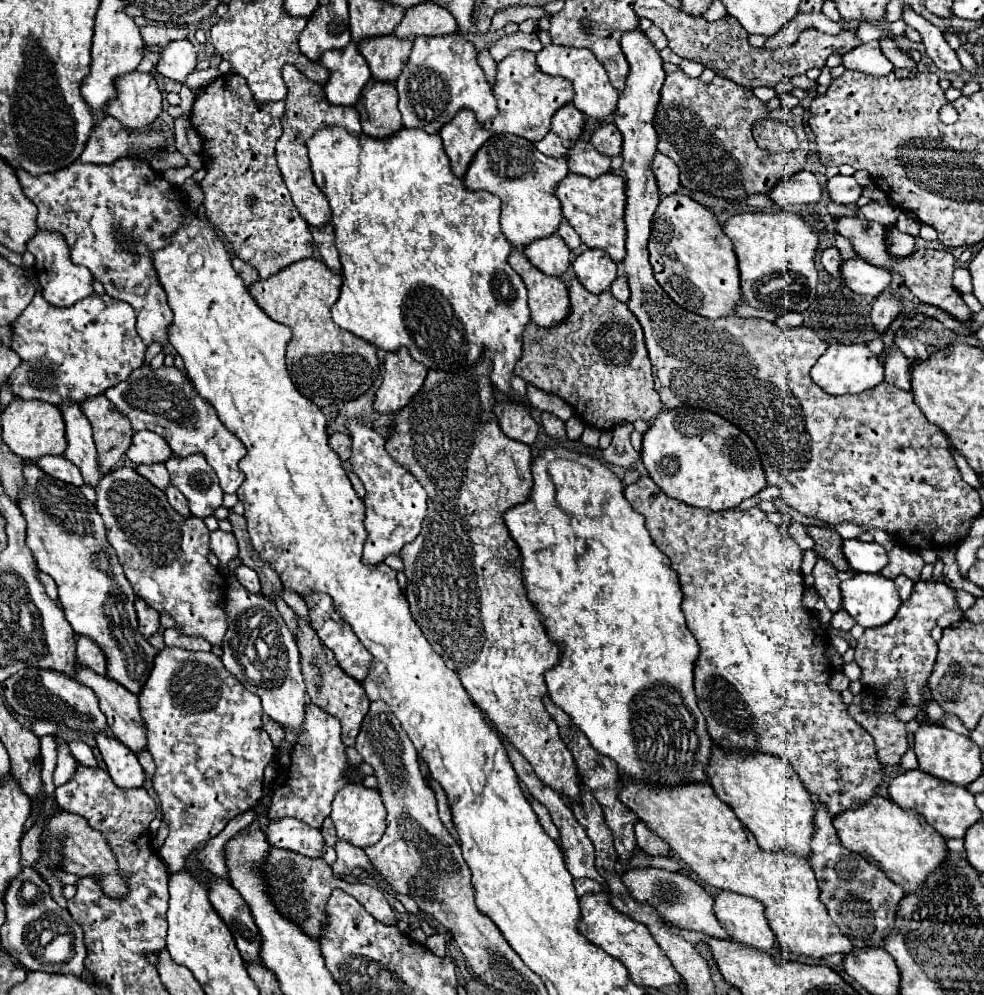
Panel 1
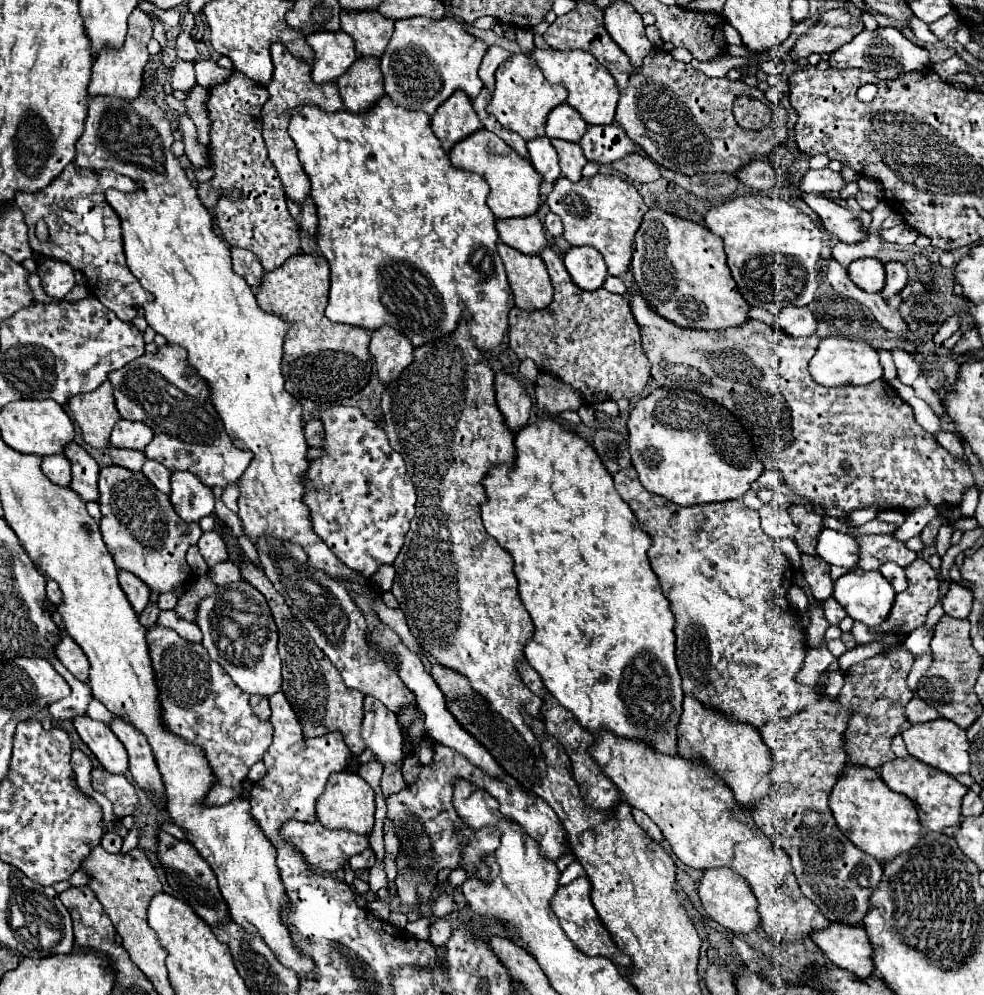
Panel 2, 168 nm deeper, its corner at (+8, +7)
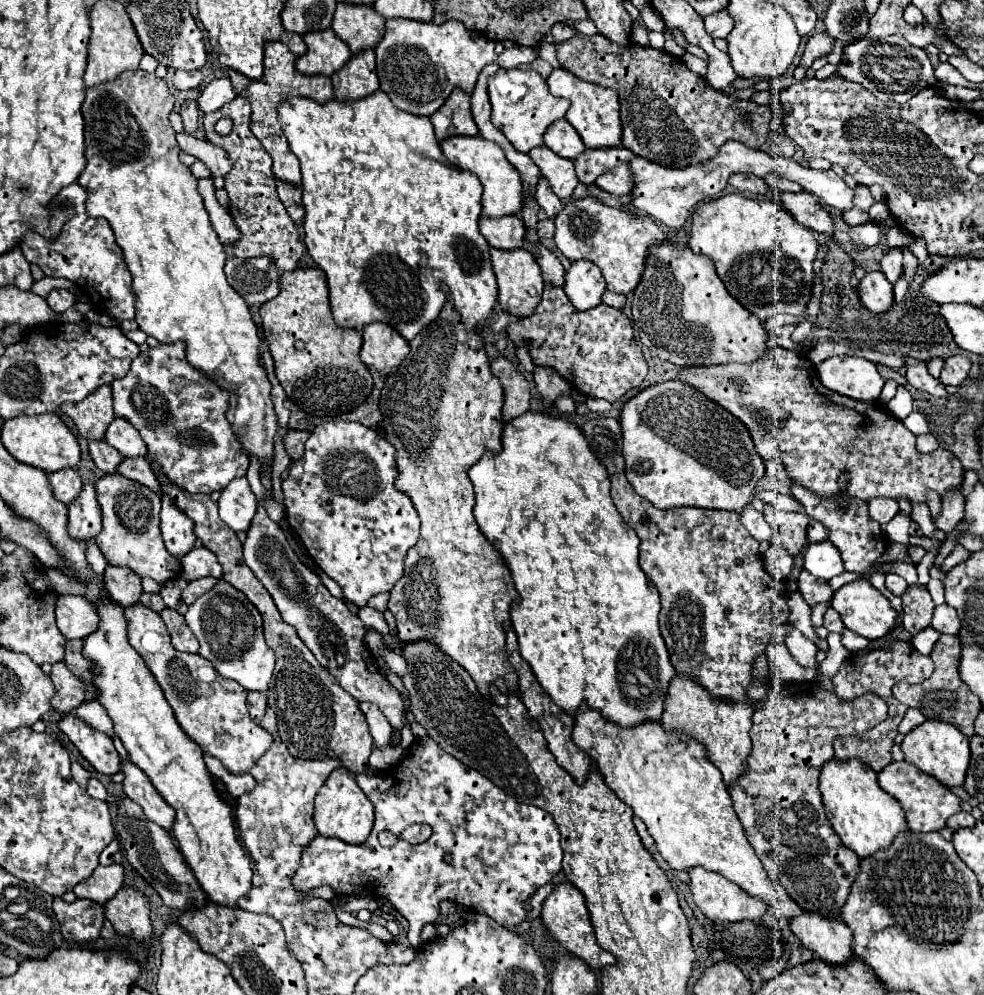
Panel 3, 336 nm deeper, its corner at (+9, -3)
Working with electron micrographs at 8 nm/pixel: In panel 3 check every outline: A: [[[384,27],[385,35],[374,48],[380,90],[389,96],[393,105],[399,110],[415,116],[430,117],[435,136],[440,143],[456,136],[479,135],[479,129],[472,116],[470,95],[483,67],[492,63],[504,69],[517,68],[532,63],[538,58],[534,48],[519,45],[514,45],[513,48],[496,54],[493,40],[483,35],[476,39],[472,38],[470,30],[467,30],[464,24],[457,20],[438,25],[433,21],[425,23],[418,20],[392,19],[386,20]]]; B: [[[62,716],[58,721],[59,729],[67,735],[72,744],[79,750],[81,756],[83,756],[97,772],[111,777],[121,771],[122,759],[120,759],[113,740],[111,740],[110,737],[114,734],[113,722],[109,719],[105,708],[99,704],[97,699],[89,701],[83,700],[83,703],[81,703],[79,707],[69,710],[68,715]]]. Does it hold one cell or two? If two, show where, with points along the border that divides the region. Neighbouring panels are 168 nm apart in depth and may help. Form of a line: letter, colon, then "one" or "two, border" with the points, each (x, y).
A: two, border (470, 94), (462, 89), (455, 88), (448, 95), (444, 104), (430, 117)
B: two, border (68, 715), (70, 714), (84, 723), (99, 729), (109, 737)

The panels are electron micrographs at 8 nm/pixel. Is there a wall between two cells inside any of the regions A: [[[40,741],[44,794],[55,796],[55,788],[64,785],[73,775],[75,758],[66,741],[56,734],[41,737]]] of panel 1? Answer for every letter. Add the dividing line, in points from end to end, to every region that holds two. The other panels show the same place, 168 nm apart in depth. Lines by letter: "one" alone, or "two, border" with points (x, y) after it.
A: two, border (58, 737), (56, 739), (56, 763), (52, 772), (52, 781), (55, 787)

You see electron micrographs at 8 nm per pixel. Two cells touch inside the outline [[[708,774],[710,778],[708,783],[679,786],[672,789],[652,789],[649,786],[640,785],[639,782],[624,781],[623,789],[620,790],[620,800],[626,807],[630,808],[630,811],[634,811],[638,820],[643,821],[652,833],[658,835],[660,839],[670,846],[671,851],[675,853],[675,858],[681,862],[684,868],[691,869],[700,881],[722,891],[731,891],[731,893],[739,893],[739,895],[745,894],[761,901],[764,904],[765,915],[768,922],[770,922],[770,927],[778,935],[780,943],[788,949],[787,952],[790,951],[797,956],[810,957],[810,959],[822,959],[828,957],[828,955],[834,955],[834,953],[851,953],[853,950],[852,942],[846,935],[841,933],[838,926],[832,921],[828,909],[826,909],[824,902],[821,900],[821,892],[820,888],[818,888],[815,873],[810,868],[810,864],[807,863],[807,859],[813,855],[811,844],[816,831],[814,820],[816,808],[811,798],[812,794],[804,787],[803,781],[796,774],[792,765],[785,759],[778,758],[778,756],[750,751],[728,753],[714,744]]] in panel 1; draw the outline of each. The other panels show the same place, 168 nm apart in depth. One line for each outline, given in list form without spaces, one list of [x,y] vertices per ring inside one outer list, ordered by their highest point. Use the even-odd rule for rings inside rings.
[[[714,744],[708,774],[710,785],[714,788],[718,798],[734,810],[742,824],[753,833],[758,846],[763,851],[787,852],[804,860],[813,855],[811,844],[816,831],[814,820],[816,808],[811,798],[812,794],[804,787],[803,781],[788,761],[760,752],[728,753]]]
[[[624,781],[620,800],[670,846],[675,858],[684,868],[691,869],[700,881],[761,901],[770,927],[787,952],[810,959],[852,952],[852,942],[832,921],[821,900],[815,873],[807,860],[787,852],[763,851],[734,810],[718,798],[710,782],[652,789],[639,782]]]

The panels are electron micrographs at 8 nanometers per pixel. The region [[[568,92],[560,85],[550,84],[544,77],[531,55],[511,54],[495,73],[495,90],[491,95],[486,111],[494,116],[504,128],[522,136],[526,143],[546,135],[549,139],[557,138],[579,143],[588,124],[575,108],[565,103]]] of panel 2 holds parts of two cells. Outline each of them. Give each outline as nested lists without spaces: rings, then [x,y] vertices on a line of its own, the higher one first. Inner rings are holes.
[[[511,54],[495,73],[495,90],[486,111],[504,128],[522,136],[526,143],[545,135],[549,112],[563,104],[568,92],[560,85],[550,84],[531,55]]]
[[[568,103],[559,104],[547,116],[545,135],[549,139],[557,138],[579,143],[588,124],[583,123],[582,116]]]

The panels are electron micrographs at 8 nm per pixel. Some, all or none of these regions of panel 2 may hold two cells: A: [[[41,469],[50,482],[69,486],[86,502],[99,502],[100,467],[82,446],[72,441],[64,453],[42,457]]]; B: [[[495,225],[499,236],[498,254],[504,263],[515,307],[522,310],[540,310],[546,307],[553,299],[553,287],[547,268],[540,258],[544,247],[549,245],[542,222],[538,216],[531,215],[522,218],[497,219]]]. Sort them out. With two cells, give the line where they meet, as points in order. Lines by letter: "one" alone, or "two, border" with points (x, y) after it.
A: two, border (64, 453), (70, 464), (70, 486)
B: two, border (499, 241), (523, 253), (539, 255)

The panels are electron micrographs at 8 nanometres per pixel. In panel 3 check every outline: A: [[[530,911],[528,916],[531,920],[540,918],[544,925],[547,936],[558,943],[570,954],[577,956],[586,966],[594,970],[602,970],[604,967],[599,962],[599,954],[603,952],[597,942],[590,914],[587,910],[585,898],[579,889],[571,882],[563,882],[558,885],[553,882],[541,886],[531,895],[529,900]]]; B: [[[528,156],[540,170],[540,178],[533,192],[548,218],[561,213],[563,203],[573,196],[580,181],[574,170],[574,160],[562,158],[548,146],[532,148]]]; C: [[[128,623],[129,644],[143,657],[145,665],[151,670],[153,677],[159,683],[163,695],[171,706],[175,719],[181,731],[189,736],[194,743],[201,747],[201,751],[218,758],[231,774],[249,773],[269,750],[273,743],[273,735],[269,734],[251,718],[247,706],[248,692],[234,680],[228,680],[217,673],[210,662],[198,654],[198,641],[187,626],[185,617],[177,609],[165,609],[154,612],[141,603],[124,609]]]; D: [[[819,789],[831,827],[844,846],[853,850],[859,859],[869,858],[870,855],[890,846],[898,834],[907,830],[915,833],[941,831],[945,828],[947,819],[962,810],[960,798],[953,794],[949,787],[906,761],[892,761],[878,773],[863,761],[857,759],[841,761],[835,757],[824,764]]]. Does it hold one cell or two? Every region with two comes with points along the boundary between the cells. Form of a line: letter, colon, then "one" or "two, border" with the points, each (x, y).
A: two, border (557, 885), (543, 900), (539, 914), (540, 917)
B: two, border (540, 177), (549, 184), (562, 203)
C: two, border (157, 613), (164, 623), (170, 642), (180, 651), (197, 653)
D: two, border (878, 773), (876, 776), (878, 784), (900, 804), (908, 829)

